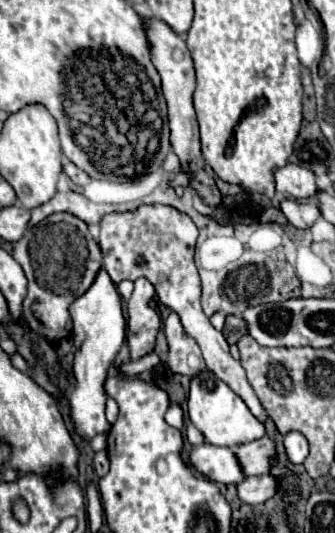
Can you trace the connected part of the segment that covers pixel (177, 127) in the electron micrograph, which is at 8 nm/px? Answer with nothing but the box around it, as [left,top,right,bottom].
[146,20,220,206]

